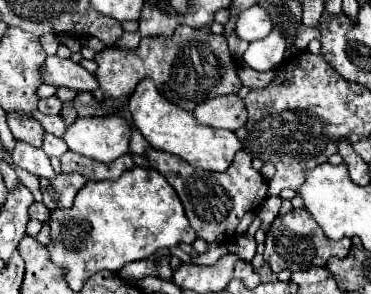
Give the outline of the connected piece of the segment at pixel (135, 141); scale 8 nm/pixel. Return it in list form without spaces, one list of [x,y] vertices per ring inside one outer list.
[[[131,126],[131,130],[133,130],[131,144],[129,144],[129,150],[131,150],[131,154],[141,154],[141,152],[145,152],[145,150],[149,148],[147,140],[141,136],[141,132],[139,132],[135,126]]]

